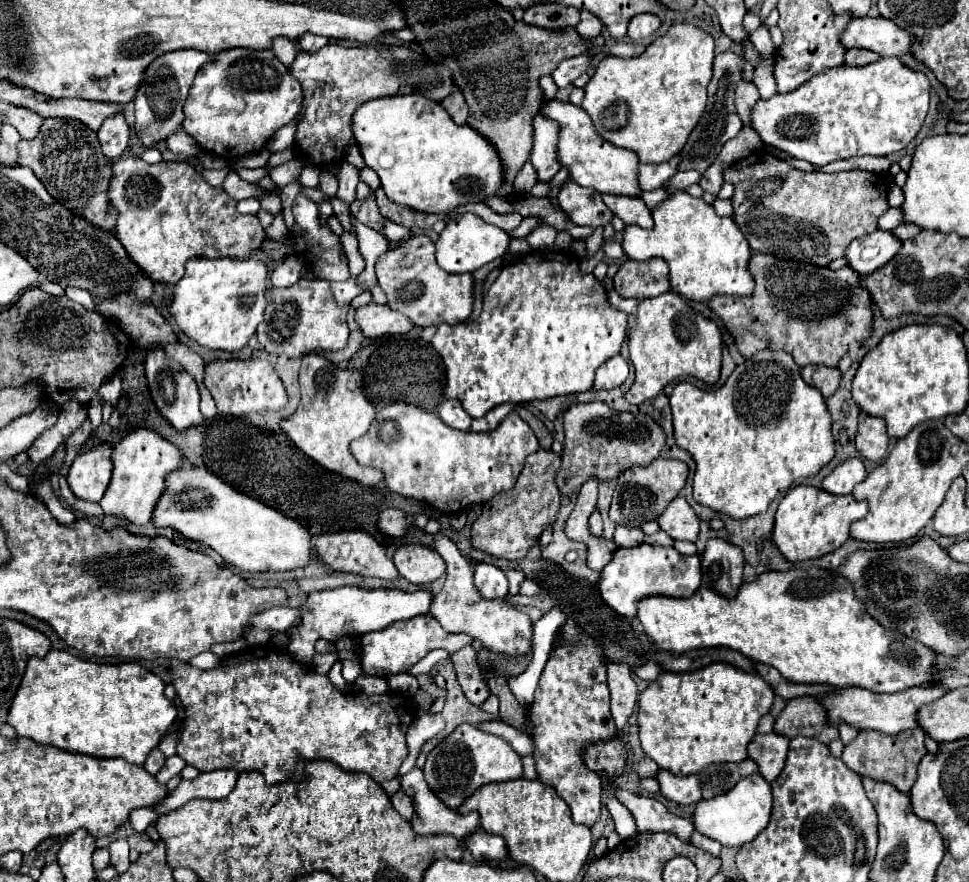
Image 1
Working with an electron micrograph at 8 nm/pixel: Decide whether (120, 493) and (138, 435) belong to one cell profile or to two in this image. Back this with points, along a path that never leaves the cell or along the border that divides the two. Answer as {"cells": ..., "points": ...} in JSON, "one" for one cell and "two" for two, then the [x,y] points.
{"cells":"one","points":[[127,486],[151,447]]}

